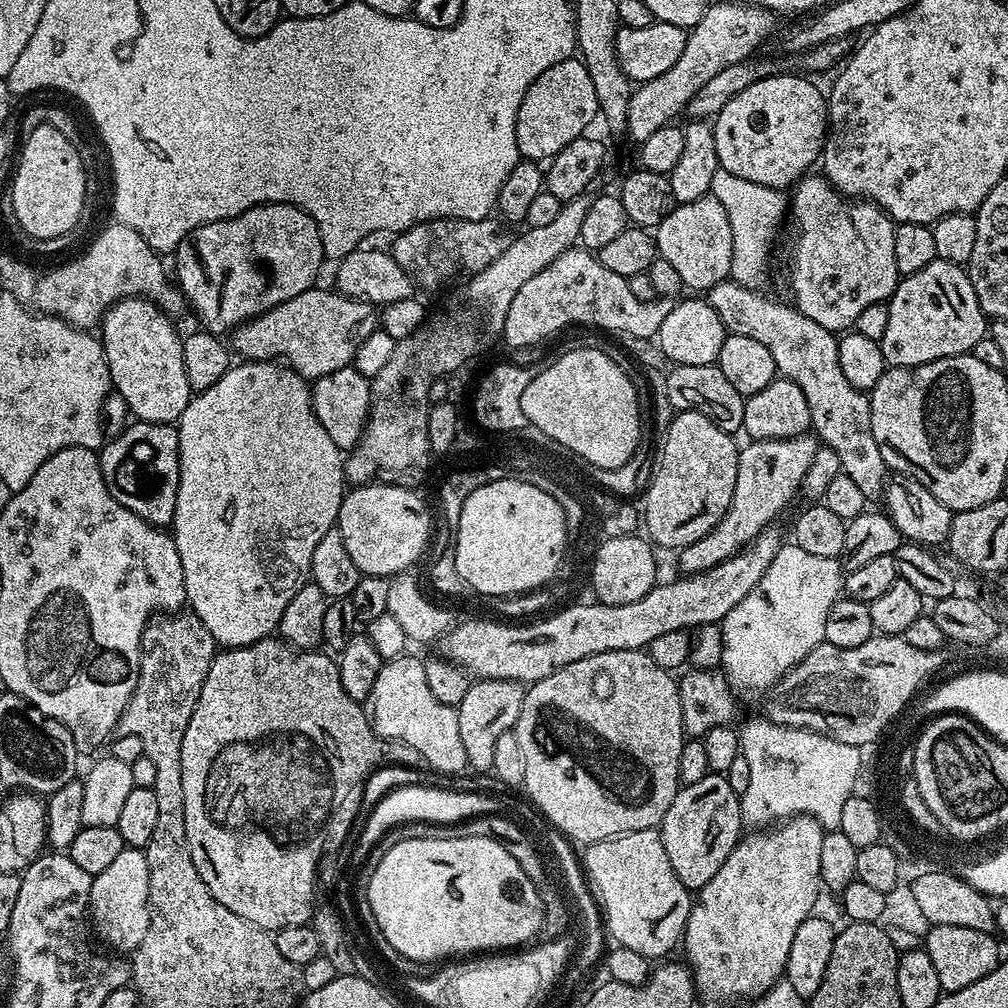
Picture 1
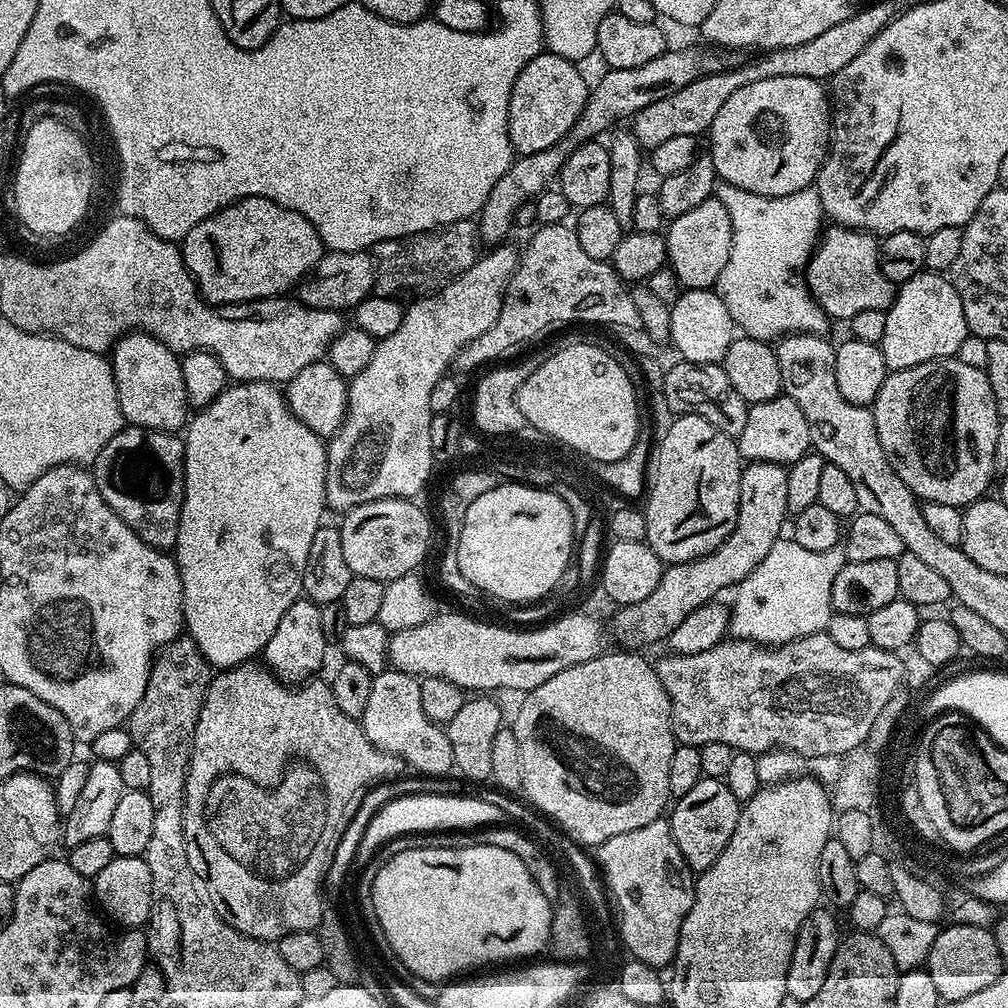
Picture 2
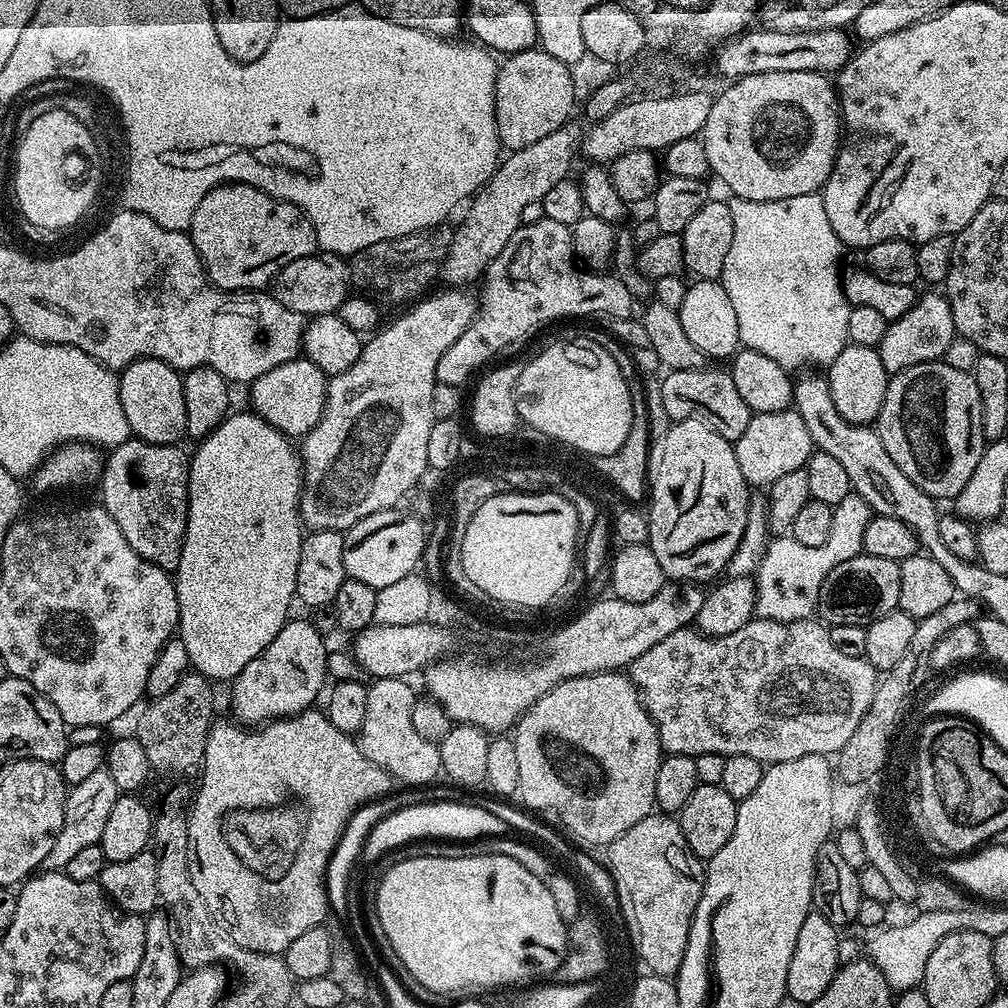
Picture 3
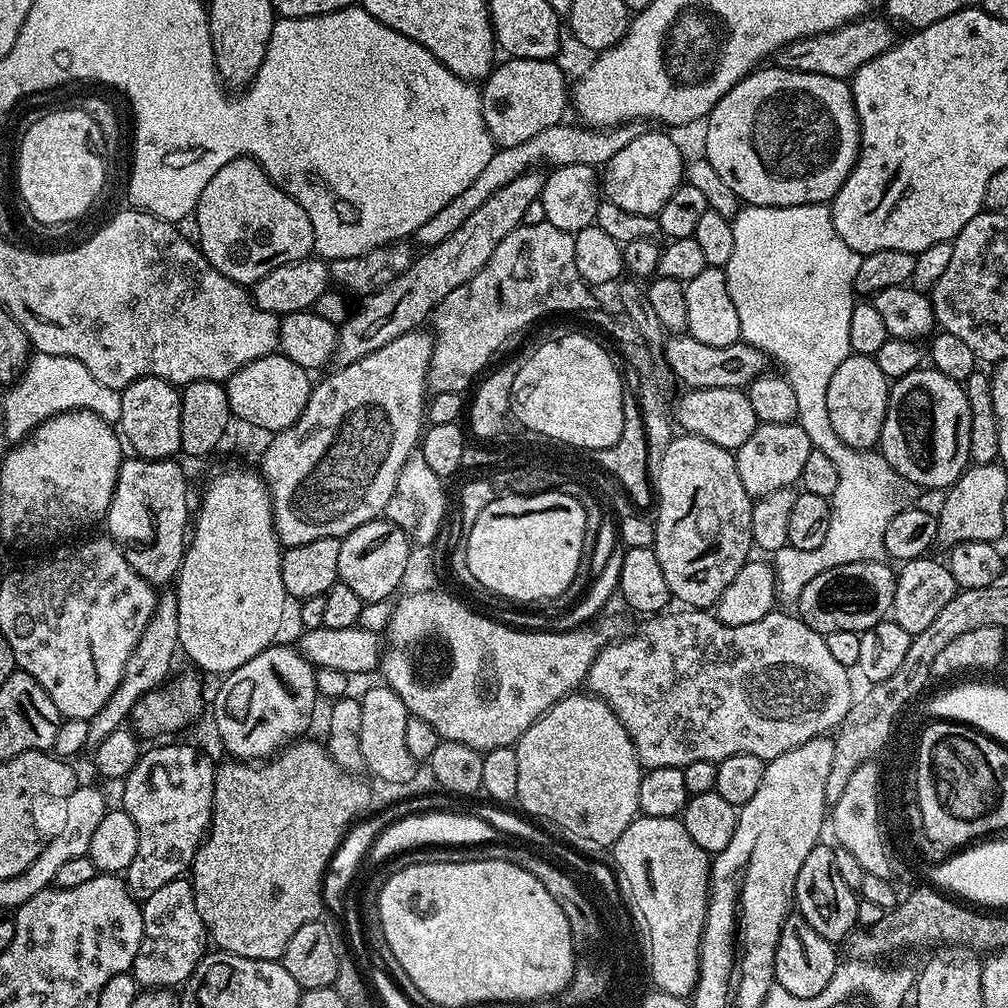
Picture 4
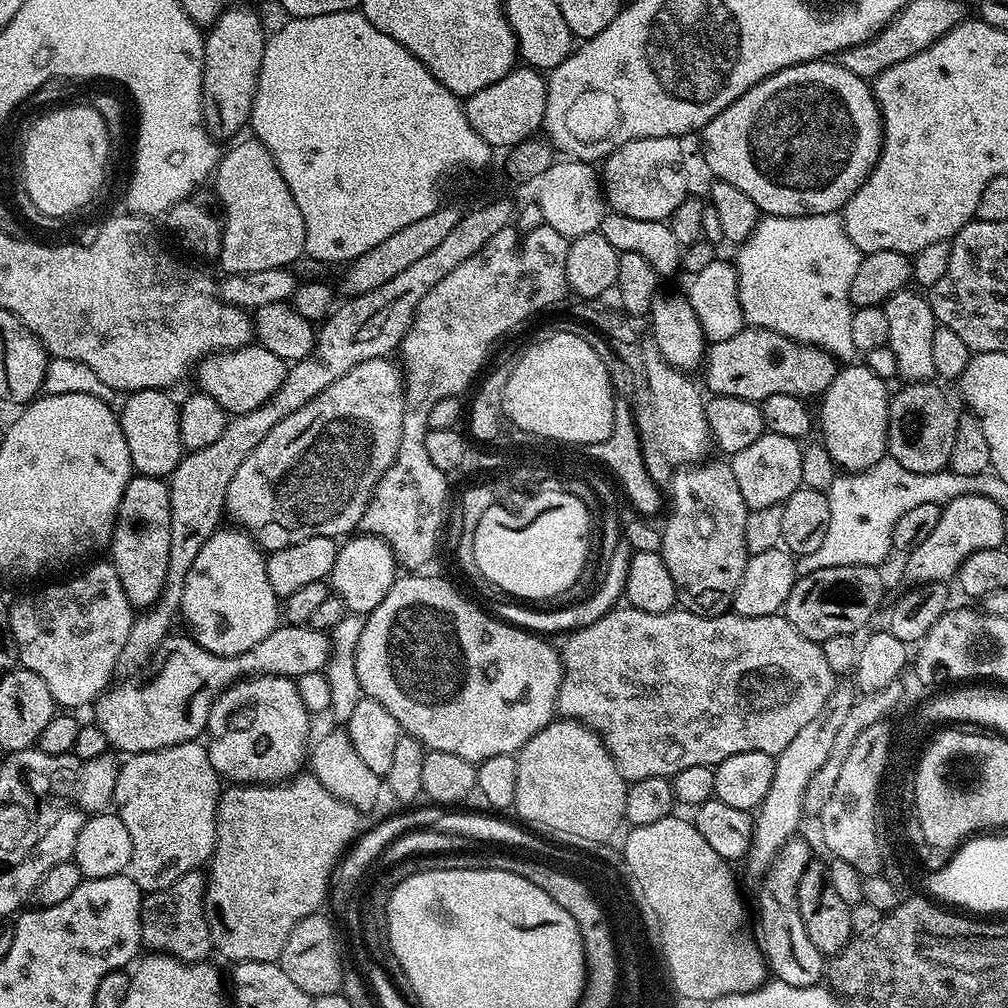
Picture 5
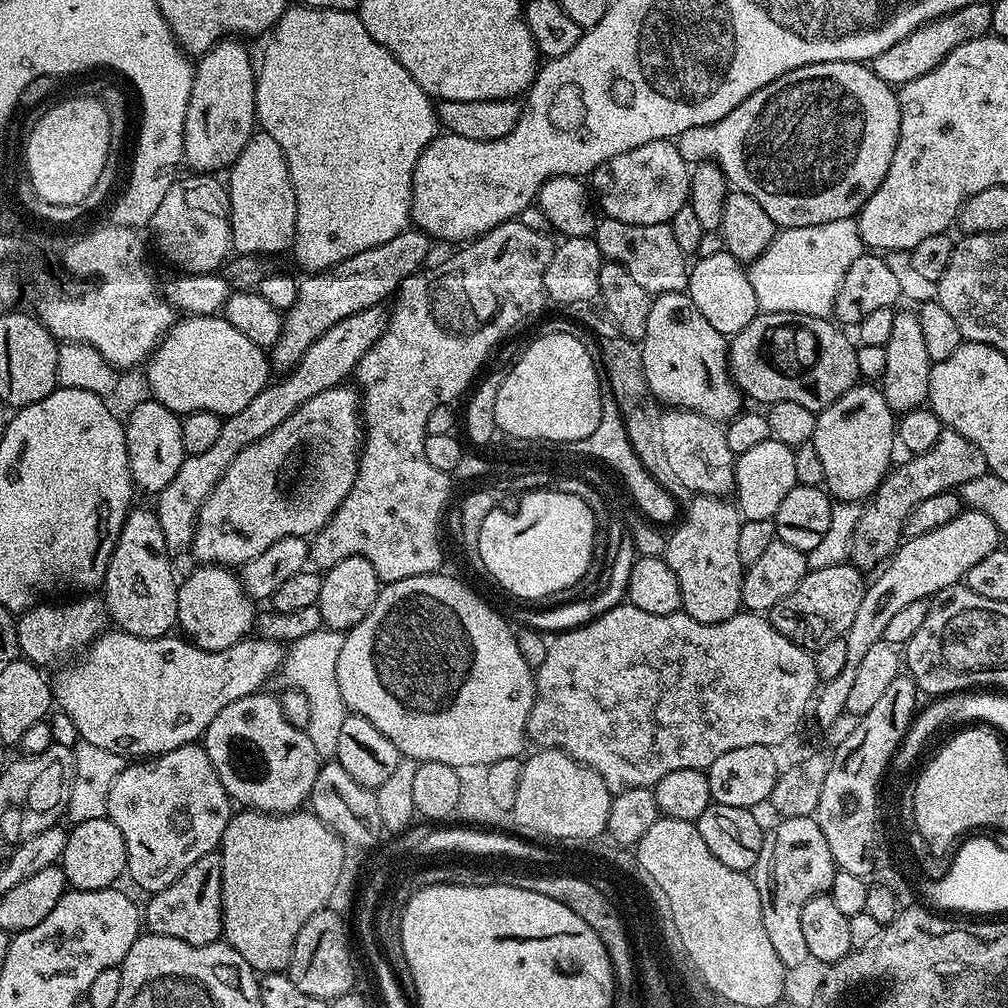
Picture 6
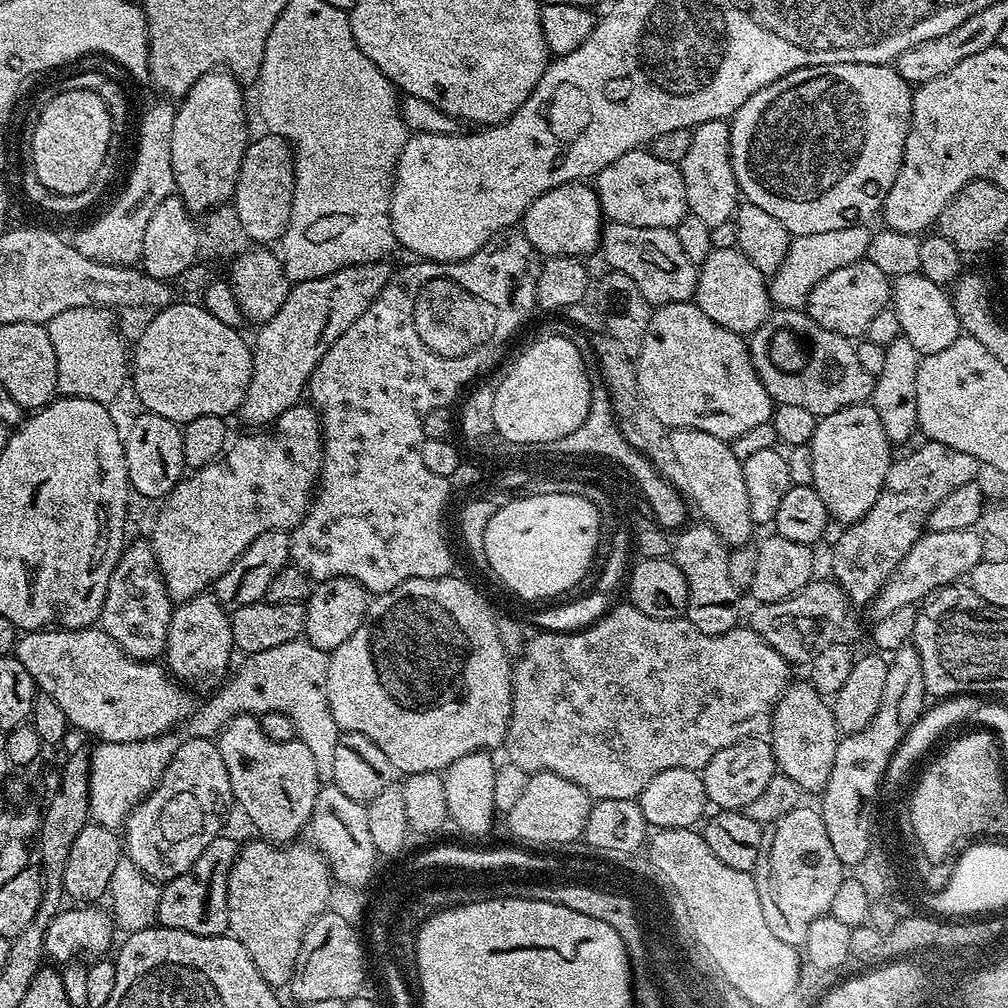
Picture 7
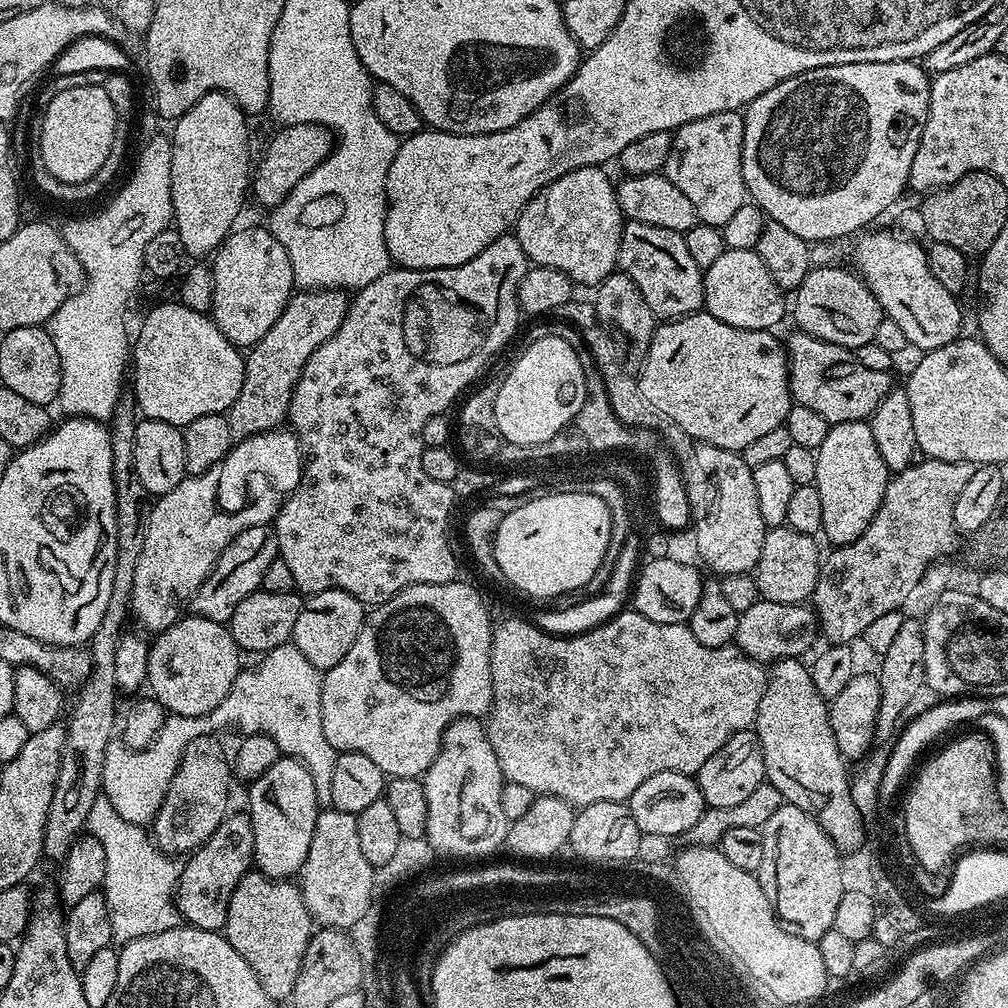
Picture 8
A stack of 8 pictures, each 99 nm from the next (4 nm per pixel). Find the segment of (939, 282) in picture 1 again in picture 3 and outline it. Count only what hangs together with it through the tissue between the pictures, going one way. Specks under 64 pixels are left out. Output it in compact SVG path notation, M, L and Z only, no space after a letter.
M928 290L925 296L923 293L917 299L913 308L906 310L906 314L889 323L878 349L882 366L888 373L895 374L910 366L918 366L922 362L939 360L954 337L956 337L954 314L950 314L948 299L939 291Z

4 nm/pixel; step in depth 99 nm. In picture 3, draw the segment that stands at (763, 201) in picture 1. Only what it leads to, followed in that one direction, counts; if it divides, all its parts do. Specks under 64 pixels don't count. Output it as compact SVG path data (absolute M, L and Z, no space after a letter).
M820 192L810 194L798 194L798 198L782 198L770 202L758 202L757 200L741 200L732 198L727 201L730 206L730 218L734 218L734 242L730 242L730 254L726 254L726 262L722 266L722 274L719 281L723 284L730 302L734 305L734 315L738 318L738 338L741 345L750 350L758 350L758 354L766 354L766 358L774 358L778 366L789 370L808 370L812 364L827 366L842 354L842 350L849 344L846 334L846 321L850 318L850 305L844 296L842 287L842 271L840 272L840 251L842 245L838 234L834 234L834 226L830 226L830 218L826 218L826 206L824 197Z

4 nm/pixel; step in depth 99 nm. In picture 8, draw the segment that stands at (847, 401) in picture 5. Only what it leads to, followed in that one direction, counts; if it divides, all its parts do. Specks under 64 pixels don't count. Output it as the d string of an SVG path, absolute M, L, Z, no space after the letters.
M851 420L831 425L826 442L815 449L815 454L818 462L815 485L822 497L822 536L832 546L852 544L870 526L874 514L878 514L890 479L886 462L882 462L882 454L878 454L874 443L871 423Z

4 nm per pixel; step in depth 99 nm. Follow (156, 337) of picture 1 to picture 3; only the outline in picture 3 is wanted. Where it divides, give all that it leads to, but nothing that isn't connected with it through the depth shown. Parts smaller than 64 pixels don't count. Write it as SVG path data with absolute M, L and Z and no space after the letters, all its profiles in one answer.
M146 358L135 360L130 366L126 366L119 373L120 393L122 394L122 410L126 414L126 422L130 422L130 430L133 437L145 440L151 444L175 444L181 443L180 439L186 436L186 398L184 397L184 378L175 368L171 368L166 362Z

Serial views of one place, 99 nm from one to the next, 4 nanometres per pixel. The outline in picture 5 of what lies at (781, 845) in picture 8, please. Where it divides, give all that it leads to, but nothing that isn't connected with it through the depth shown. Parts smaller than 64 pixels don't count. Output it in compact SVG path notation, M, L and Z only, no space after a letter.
M790 838L780 853L774 857L767 872L763 873L760 884L760 936L758 943L763 951L764 959L775 979L788 983L792 987L810 987L819 985L826 976L826 957L818 951L814 942L810 942L810 934L806 934L806 926L802 926L802 914L798 910L798 886L808 872L808 865L813 863L812 848L801 838Z

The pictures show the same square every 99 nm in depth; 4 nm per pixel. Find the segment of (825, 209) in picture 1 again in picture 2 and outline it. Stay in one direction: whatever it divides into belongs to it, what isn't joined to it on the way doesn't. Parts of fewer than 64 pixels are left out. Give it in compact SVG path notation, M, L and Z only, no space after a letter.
M843 226L829 229L823 233L806 273L814 299L833 321L850 321L861 310L887 312L896 300L897 285L880 267L881 241L870 232L858 232Z

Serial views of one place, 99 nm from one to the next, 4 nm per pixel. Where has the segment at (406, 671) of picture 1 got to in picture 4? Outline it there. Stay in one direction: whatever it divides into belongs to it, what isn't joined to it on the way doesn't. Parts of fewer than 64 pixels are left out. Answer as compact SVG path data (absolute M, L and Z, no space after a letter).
M383 682L377 684L377 688L368 688L364 696L359 697L362 706L360 741L364 768L388 784L404 784L415 778L418 768L418 762L406 747L406 722L409 714L402 698L398 698L392 688Z

